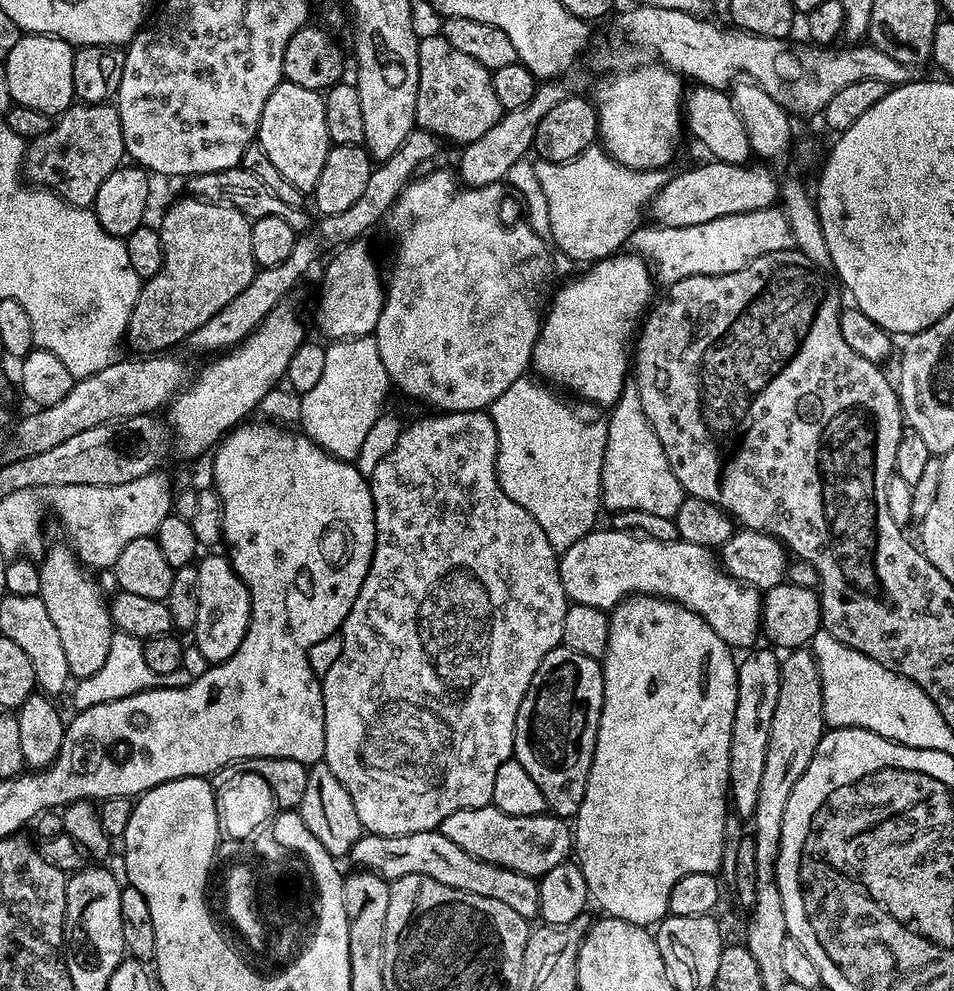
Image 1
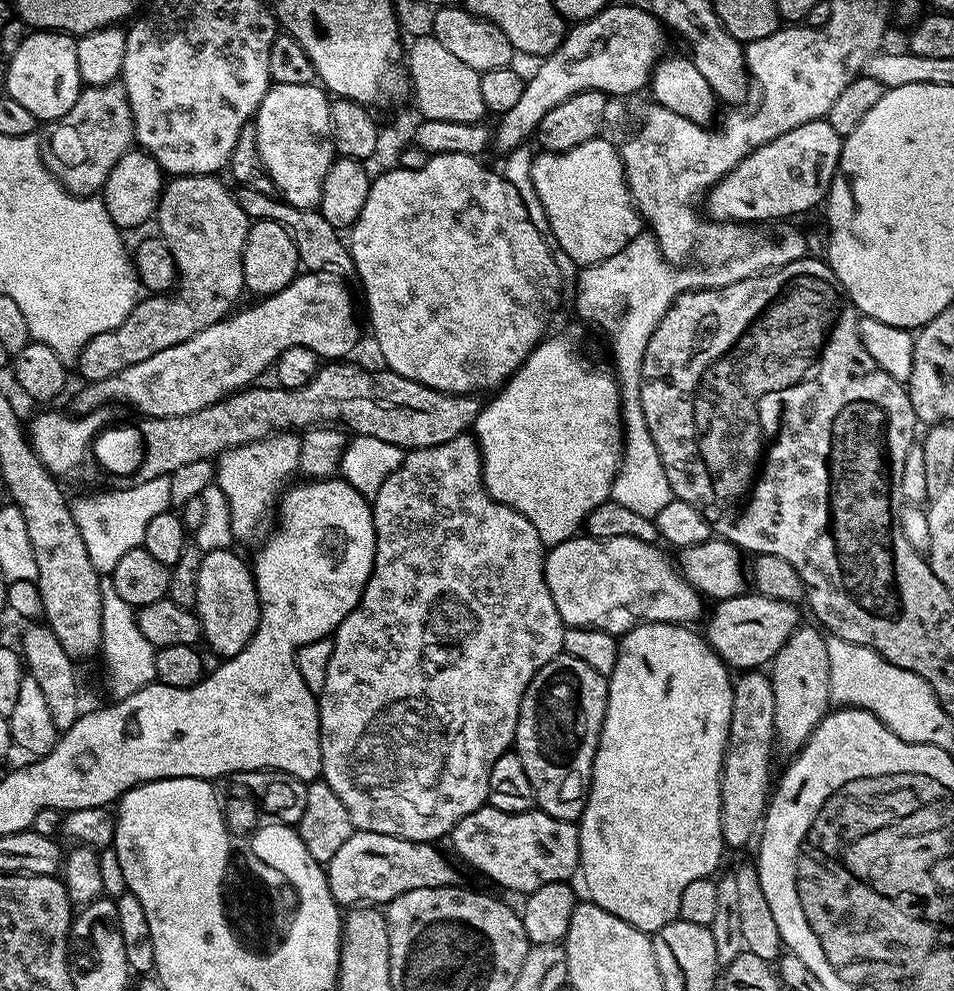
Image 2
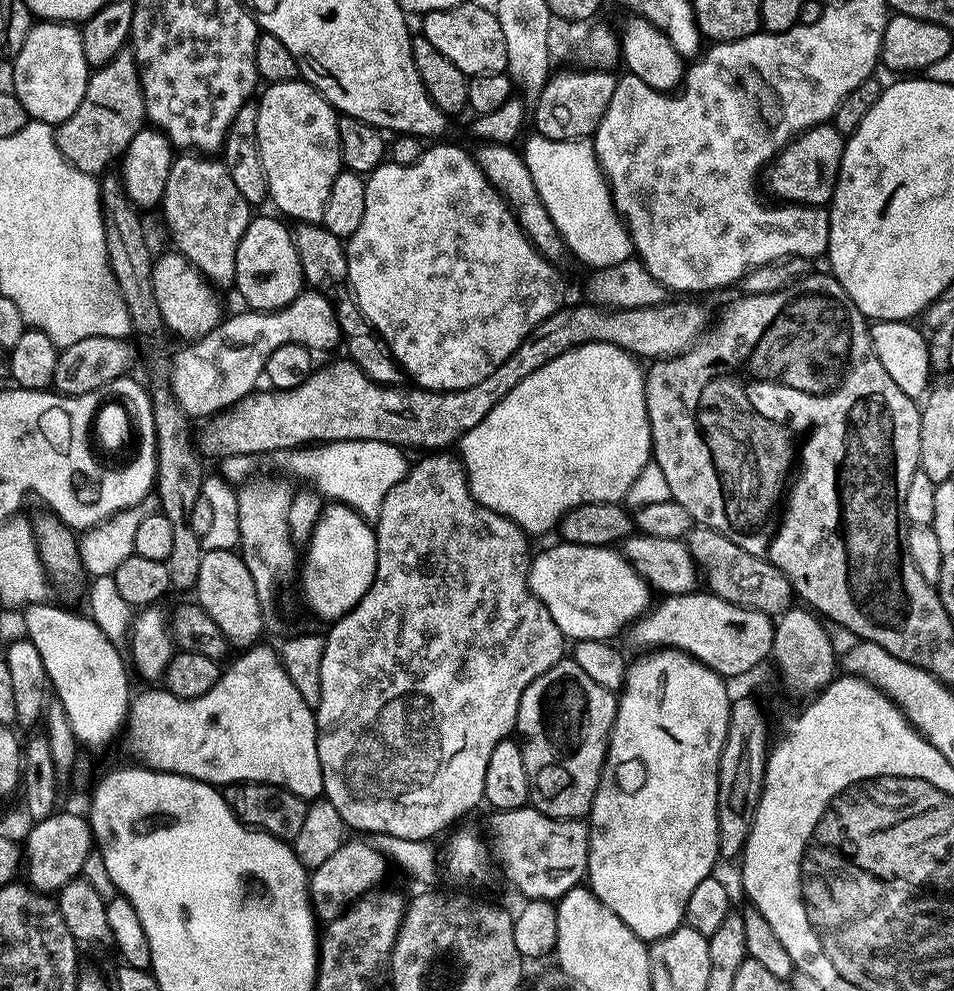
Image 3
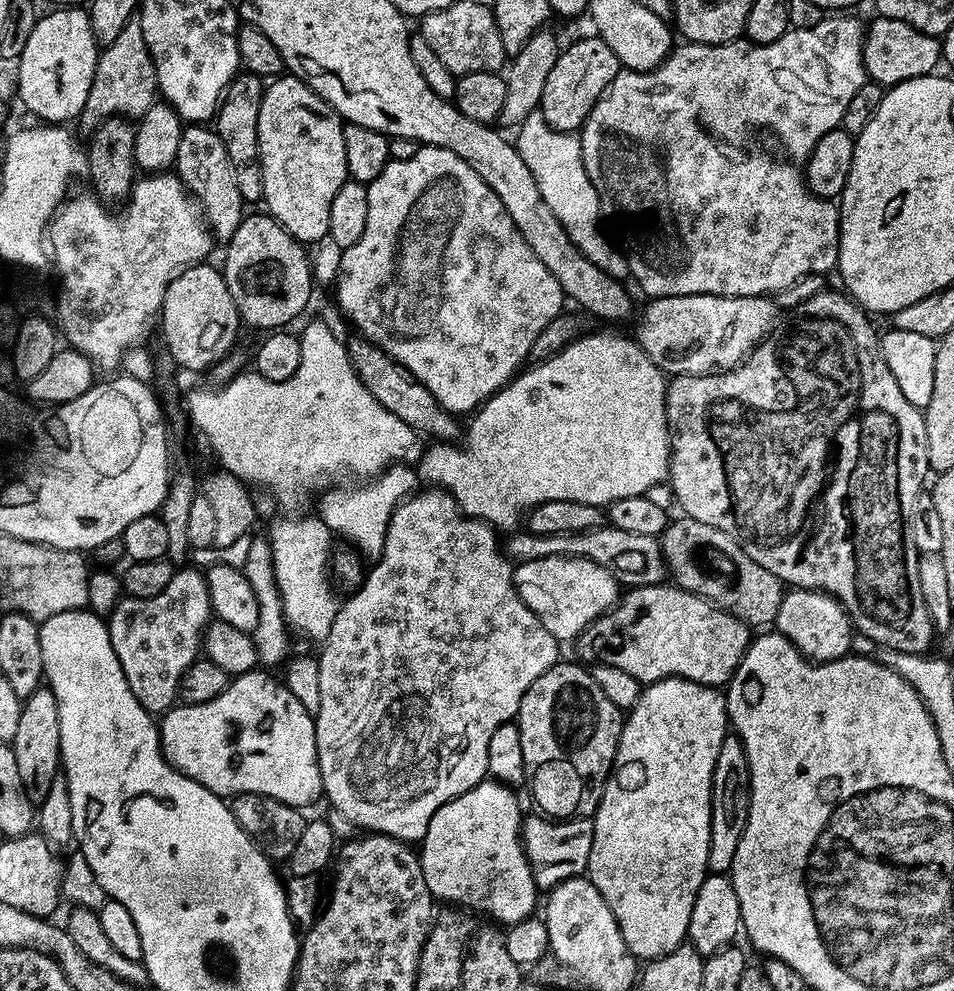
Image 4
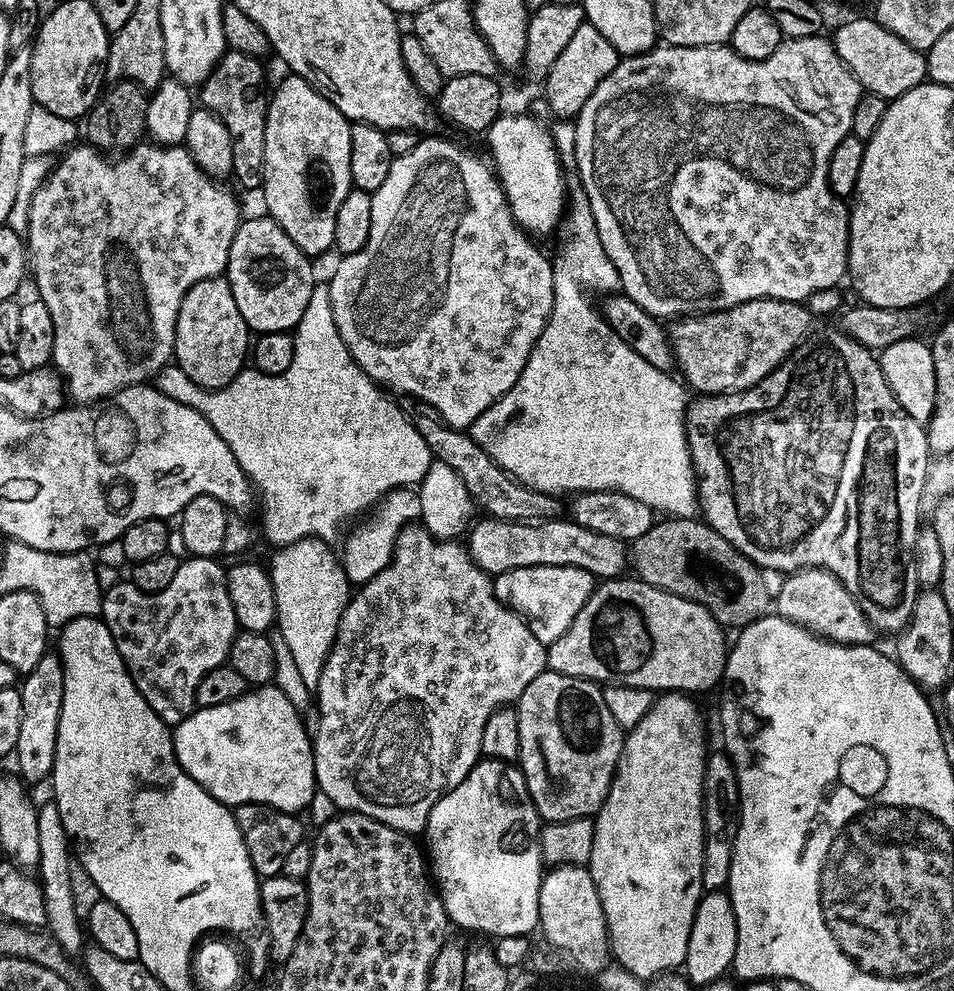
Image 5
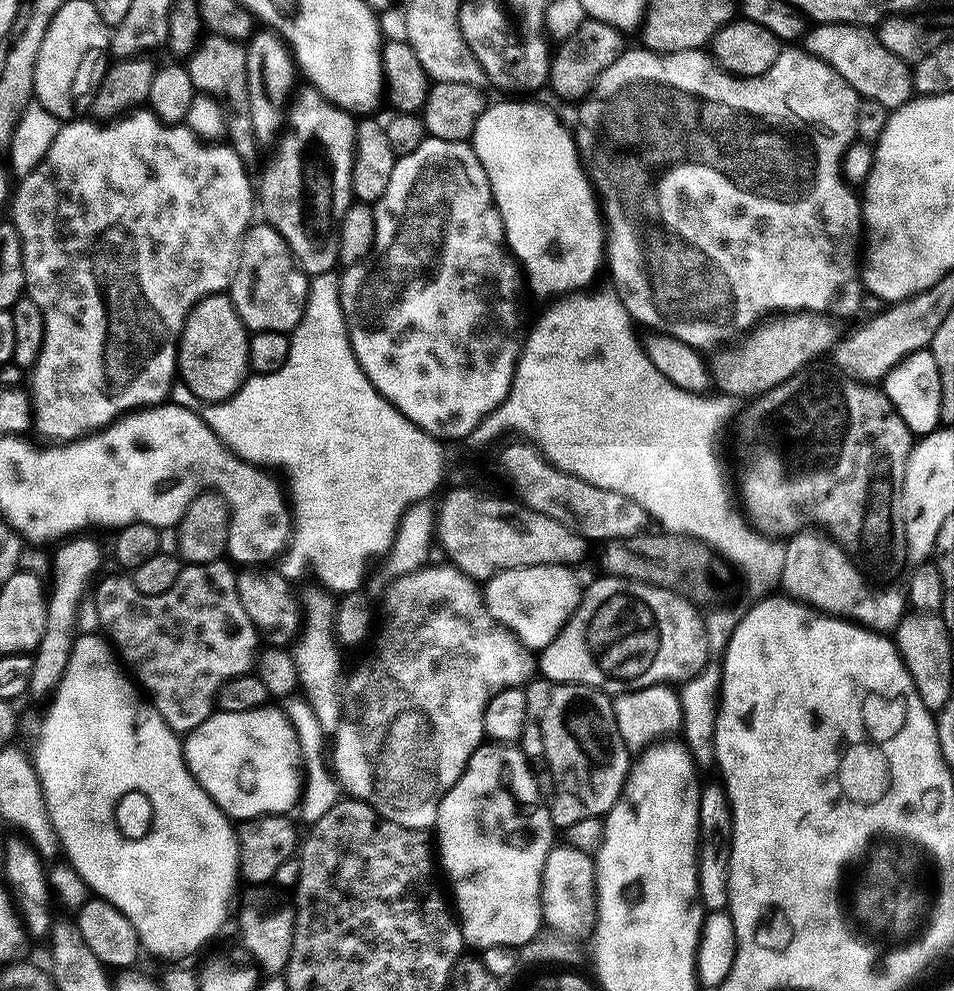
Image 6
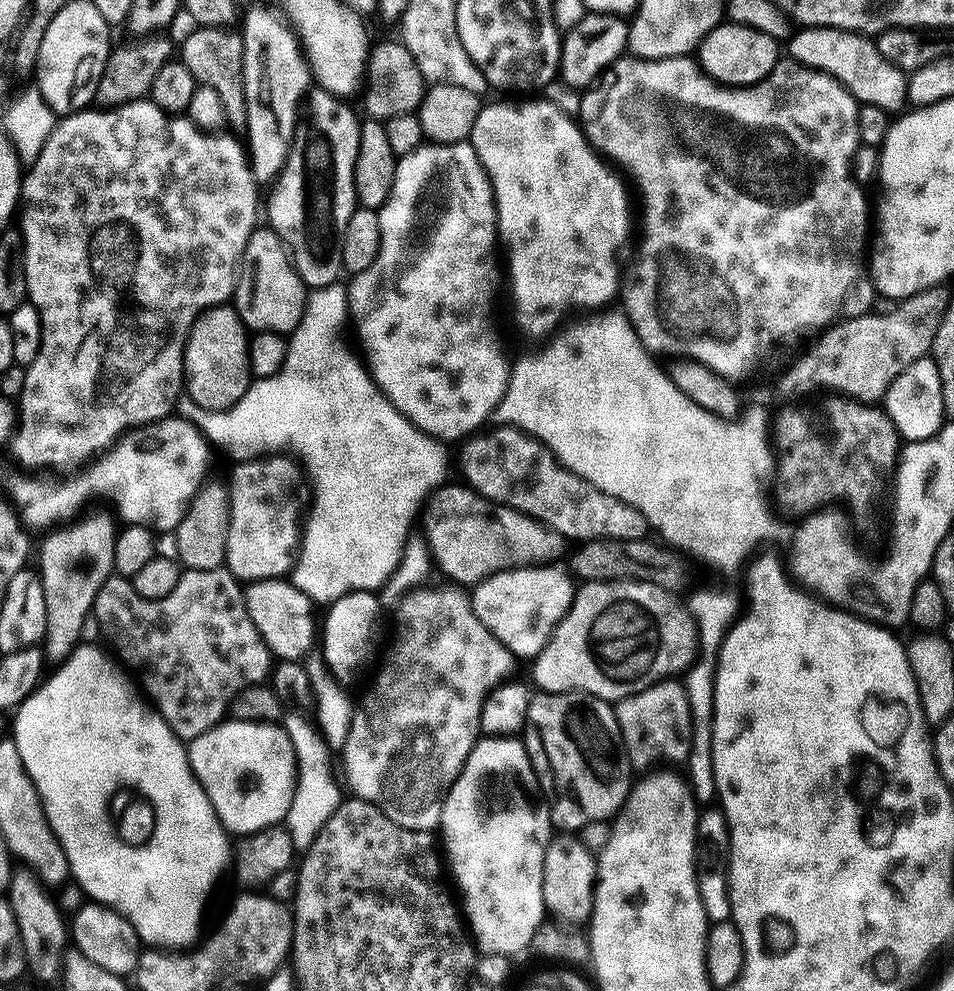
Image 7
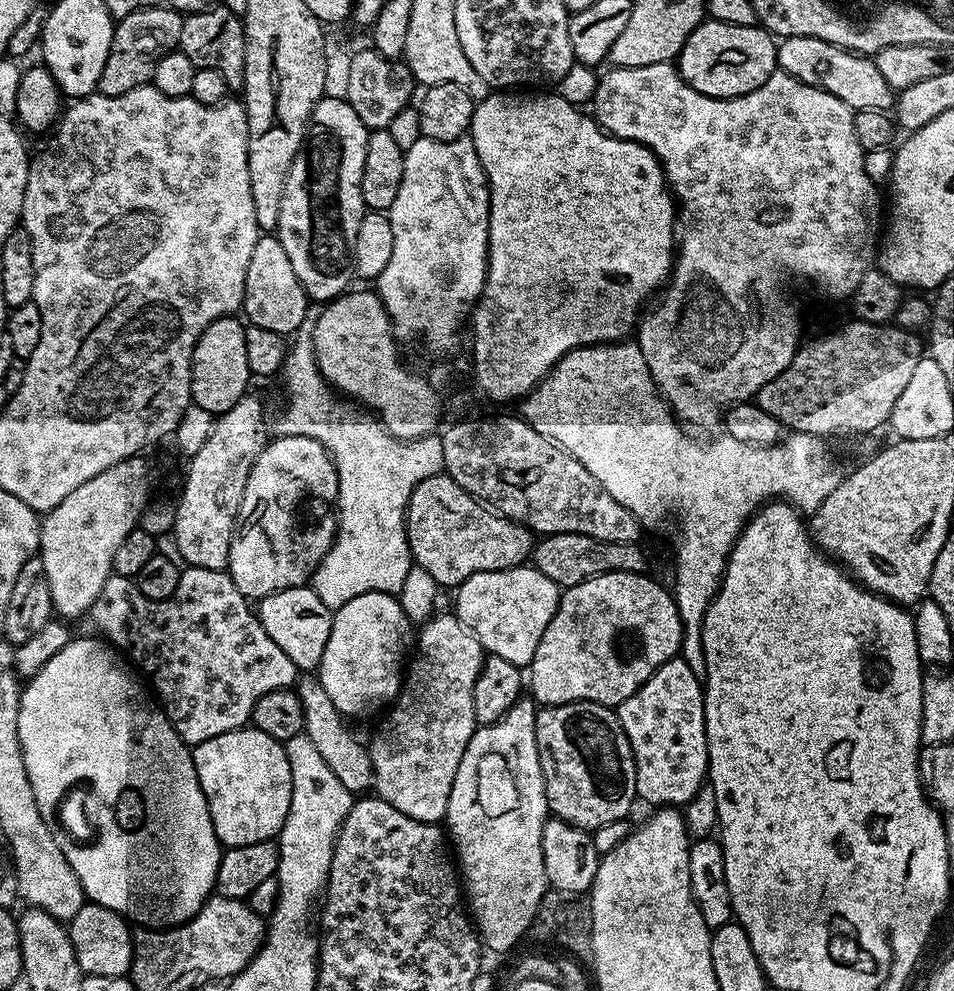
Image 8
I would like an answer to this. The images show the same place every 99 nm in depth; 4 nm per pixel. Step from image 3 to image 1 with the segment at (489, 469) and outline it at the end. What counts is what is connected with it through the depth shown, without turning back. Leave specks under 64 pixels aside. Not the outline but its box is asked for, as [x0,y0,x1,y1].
[490,379,608,550]

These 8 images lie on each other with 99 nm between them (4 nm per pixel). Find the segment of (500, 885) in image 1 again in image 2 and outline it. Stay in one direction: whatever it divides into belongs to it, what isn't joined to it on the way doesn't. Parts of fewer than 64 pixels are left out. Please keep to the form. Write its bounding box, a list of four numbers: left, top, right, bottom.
[326,830,457,906]

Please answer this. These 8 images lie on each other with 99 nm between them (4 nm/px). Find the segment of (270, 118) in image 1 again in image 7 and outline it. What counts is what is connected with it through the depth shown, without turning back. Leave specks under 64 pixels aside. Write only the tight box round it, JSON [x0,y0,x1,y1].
[267,86,362,289]

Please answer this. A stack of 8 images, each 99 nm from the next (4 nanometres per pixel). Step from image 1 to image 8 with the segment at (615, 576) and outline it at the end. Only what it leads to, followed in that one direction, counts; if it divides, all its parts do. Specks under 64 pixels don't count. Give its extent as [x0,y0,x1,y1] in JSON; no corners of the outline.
[454,566,562,670]

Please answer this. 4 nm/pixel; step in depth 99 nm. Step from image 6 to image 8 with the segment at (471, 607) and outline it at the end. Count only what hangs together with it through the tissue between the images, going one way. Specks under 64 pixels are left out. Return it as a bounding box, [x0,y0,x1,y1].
[367,614,486,824]

